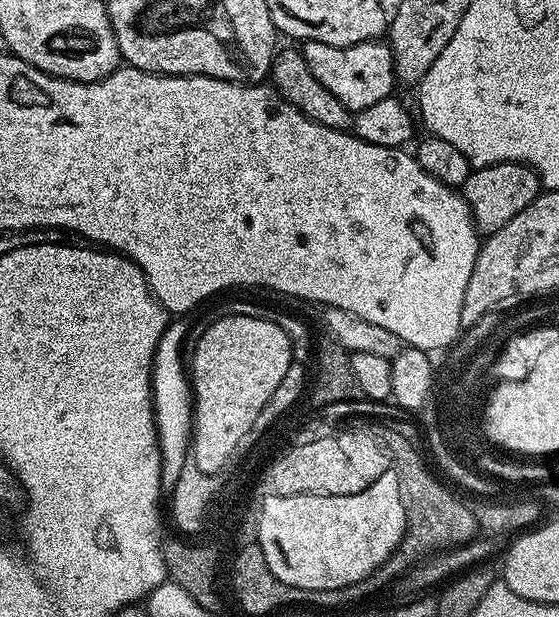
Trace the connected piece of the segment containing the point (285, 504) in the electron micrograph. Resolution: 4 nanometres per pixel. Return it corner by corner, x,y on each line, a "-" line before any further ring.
388,471
384,475
380,475
380,479
376,479
376,483
372,483
356,495
308,495
307,493
301,493
300,495
288,495
287,497
268,496
256,513
256,524
256,544
264,551
264,559
272,571
272,575
276,575
276,579
280,579
286,585
300,587
301,589
343,589
349,585
355,585
357,581
362,581
365,577
371,577
394,554
398,544
402,541
402,536
406,534
406,505
400,495
400,483
398,482
397,473

